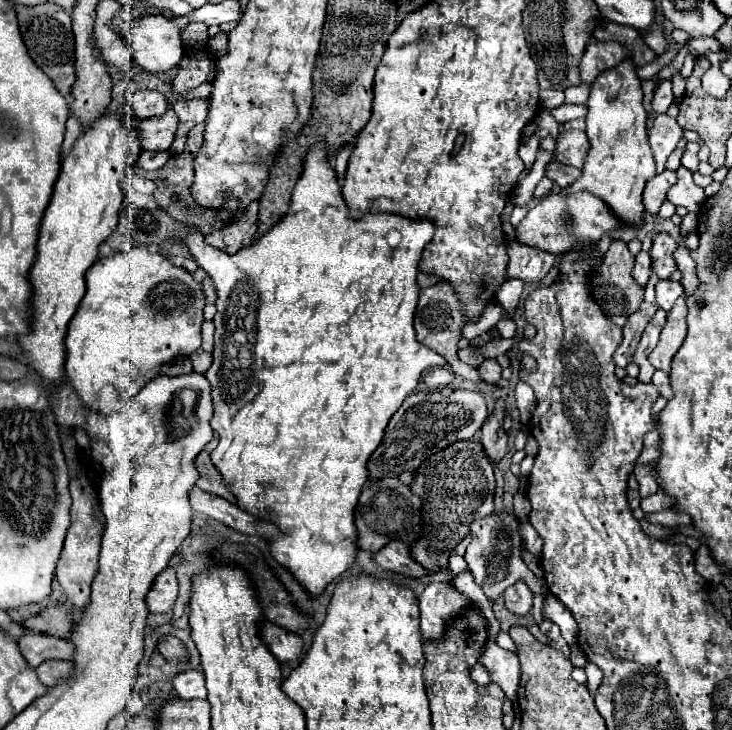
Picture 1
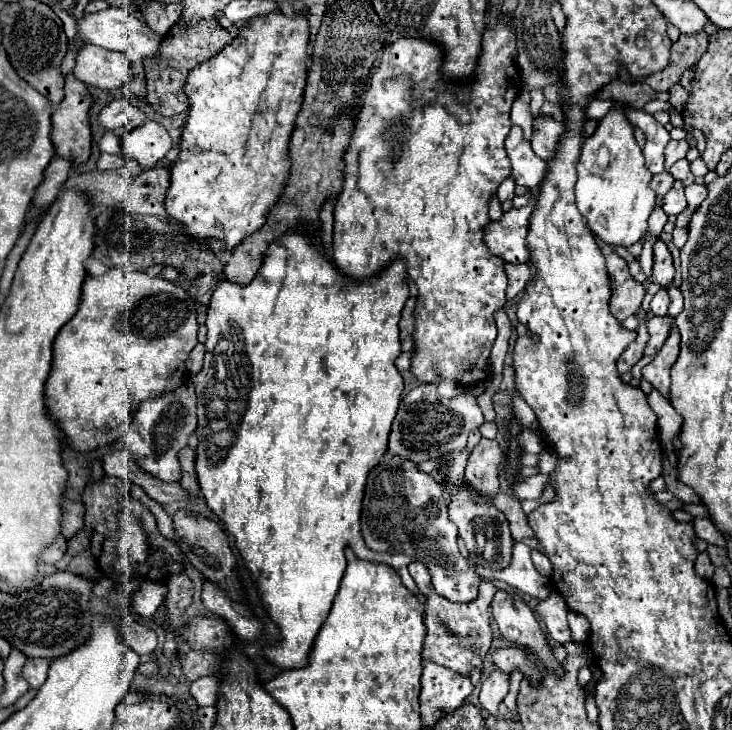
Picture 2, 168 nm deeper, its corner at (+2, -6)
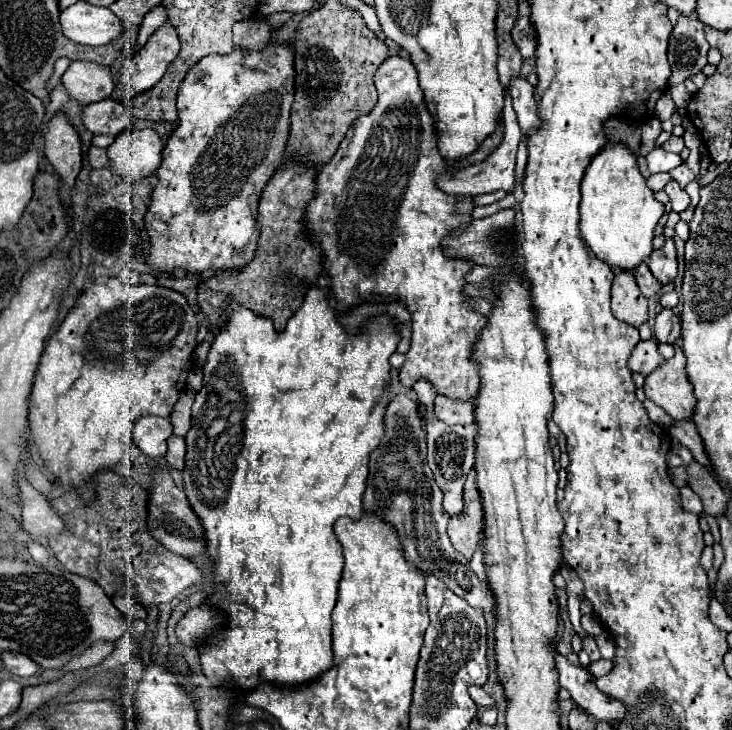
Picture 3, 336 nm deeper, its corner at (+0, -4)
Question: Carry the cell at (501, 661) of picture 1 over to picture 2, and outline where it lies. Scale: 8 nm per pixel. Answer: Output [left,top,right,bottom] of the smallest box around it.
[480,668,510,714]

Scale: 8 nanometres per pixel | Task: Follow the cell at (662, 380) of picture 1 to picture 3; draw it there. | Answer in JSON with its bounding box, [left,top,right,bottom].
[670,420,712,468]

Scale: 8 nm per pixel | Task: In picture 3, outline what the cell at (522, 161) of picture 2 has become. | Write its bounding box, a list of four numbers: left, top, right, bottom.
[436,89,522,196]

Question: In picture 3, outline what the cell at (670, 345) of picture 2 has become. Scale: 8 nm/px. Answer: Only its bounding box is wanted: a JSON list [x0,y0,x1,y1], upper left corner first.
[644,346,696,420]

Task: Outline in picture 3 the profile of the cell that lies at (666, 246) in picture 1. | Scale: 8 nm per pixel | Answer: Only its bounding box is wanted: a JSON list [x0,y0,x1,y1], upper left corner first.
[648,238,678,284]

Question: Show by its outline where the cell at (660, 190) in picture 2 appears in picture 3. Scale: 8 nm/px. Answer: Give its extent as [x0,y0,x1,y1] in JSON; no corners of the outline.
[646,174,672,192]

